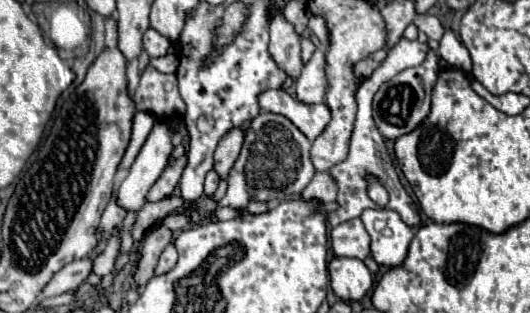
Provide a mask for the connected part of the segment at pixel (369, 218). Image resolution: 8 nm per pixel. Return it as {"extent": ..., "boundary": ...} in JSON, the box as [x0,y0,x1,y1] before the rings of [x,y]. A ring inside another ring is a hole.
{"extent":[361,209,413,267],"boundary":[[[365,209],[361,221],[371,235],[371,257],[385,267],[395,267],[397,263],[403,263],[409,243],[413,239],[413,229],[405,225],[403,219],[391,209]],[[377,219],[387,221],[387,227],[393,231],[389,237],[373,229],[373,223]]]}

